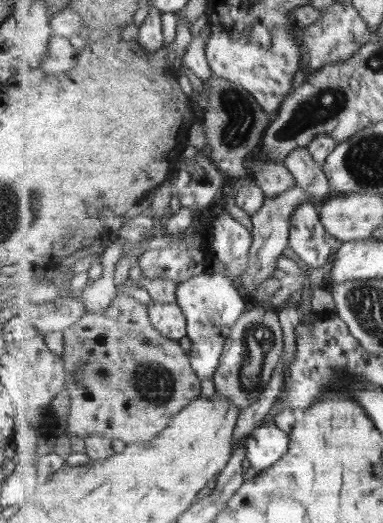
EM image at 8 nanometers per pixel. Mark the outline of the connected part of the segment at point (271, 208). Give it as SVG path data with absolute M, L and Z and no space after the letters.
M299 185L294 188L288 189L286 192L280 193L277 197L266 198L264 204L259 211L256 211L251 216L252 221L252 246L249 252L248 268L245 273L242 273L241 279L238 280L238 285L243 285L248 295L253 301L253 295L255 291L259 289L261 283L271 280L273 271L277 269L277 259L281 255L289 253L290 245L290 221L294 209L297 209L296 205L309 202L312 195Z

